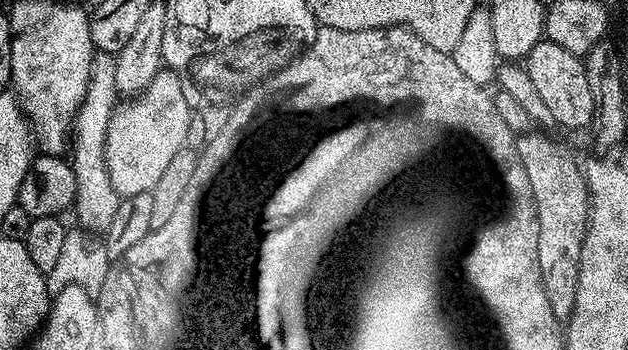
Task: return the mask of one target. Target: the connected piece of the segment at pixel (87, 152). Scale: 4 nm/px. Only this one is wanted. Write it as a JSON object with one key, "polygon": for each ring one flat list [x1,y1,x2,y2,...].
{"polygon":[[101,54,96,57,93,65,93,76,89,79,89,89,81,109,77,111,75,121,75,143,72,145,73,156,71,163,77,179,77,191,82,201,89,200,88,231,93,234,104,234,115,219,119,210,118,196,115,186,111,186,111,178,107,175,107,162,105,161,105,143,107,142,107,122,111,122,111,114,118,103,119,93,115,86,115,63,108,55]]}

